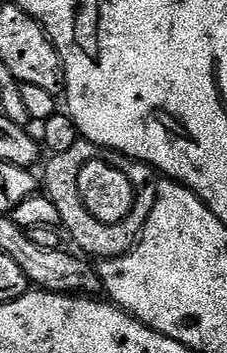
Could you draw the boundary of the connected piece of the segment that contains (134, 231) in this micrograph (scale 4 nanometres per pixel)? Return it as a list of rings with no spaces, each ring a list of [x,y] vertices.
[[[79,140],[76,144],[72,144],[72,148],[68,148],[68,152],[60,152],[53,155],[49,159],[51,162],[46,166],[46,178],[44,174],[44,193],[47,198],[52,200],[52,204],[56,204],[56,212],[60,212],[61,229],[66,234],[67,232],[70,233],[71,240],[79,246],[77,249],[83,255],[89,256],[94,260],[118,258],[122,254],[128,253],[129,250],[134,249],[138,239],[142,236],[142,230],[146,227],[148,216],[158,199],[158,183],[160,181],[159,175],[153,166],[144,164],[135,158],[126,158],[123,154],[111,153],[108,158],[109,163],[130,177],[137,194],[133,213],[128,215],[123,222],[114,224],[101,223],[85,207],[84,200],[81,199],[78,191],[78,181],[80,180],[81,169],[89,161],[101,159],[103,154],[102,147],[85,140]]]

